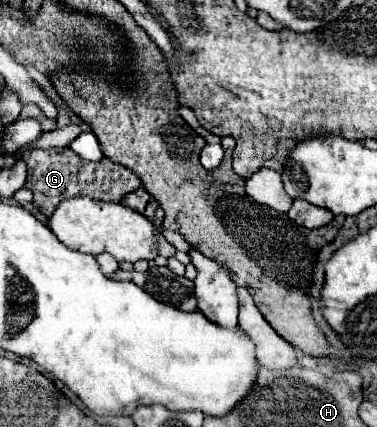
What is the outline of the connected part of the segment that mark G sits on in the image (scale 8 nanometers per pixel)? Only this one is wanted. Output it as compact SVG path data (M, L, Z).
M28 148L28 150L22 150L20 160L24 160L28 166L26 188L32 190L34 206L44 216L50 216L56 210L56 206L70 196L90 194L92 198L98 198L98 200L120 202L120 198L124 198L124 194L138 190L142 186L140 178L134 172L130 172L128 168L112 164L108 158L104 158L102 162L86 162L70 148L48 148L48 150Z

